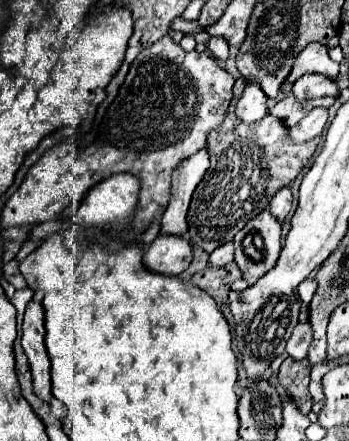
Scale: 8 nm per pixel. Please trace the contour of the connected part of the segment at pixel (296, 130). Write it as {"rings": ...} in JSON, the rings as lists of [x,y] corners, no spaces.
{"rings":[[[315,108],[311,110],[299,124],[287,128],[287,138],[295,144],[301,144],[301,142],[307,142],[315,136],[321,136],[323,128],[325,128],[325,122],[327,122],[327,108]]]}

